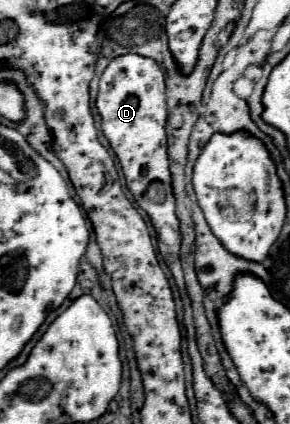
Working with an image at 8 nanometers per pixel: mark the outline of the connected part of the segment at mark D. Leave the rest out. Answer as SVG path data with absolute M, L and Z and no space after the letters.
M141 55L115 57L105 67L99 79L97 111L103 119L103 133L123 167L127 187L133 193L139 207L145 209L145 213L149 215L157 231L157 248L173 273L173 279L181 291L183 301L189 301L185 293L183 269L179 261L181 233L179 233L179 219L175 213L175 199L171 189L165 129L167 105L165 105L163 73L159 73L159 65Z

